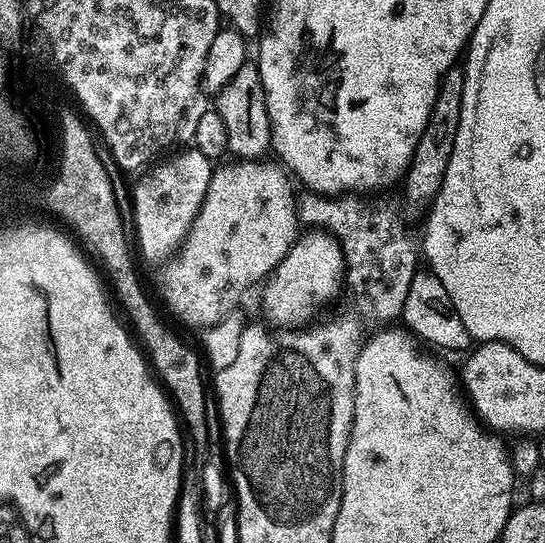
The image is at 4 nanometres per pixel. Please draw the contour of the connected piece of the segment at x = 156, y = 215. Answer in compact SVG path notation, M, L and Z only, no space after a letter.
M196 148L179 150L167 159L162 158L153 165L153 169L148 168L139 177L142 178L133 193L135 225L141 251L149 260L159 263L174 256L180 248L202 205L213 172L211 160Z

